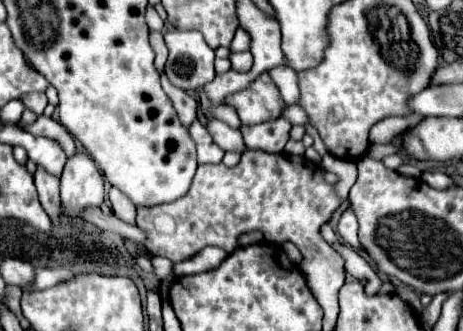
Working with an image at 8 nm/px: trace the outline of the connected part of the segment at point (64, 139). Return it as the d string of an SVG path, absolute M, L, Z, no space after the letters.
M41 115L41 117L37 117L37 121L31 123L31 125L23 125L23 123L19 121L17 127L25 129L25 131L29 131L29 133L33 133L33 135L47 135L47 137L51 137L51 139L57 139L63 149L69 149L69 157L75 153L75 143L73 143L71 133L67 133L67 129L65 129L61 123L57 123L55 119L51 119L51 117Z

